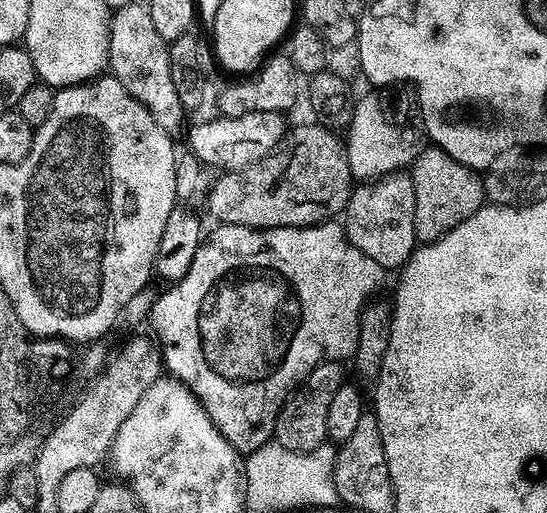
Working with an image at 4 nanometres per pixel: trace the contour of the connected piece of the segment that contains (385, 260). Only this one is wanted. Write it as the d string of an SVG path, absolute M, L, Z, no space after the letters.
M398 171L361 183L353 189L343 212L345 237L363 255L371 255L386 271L400 270L418 244L415 235L415 187L408 172Z

